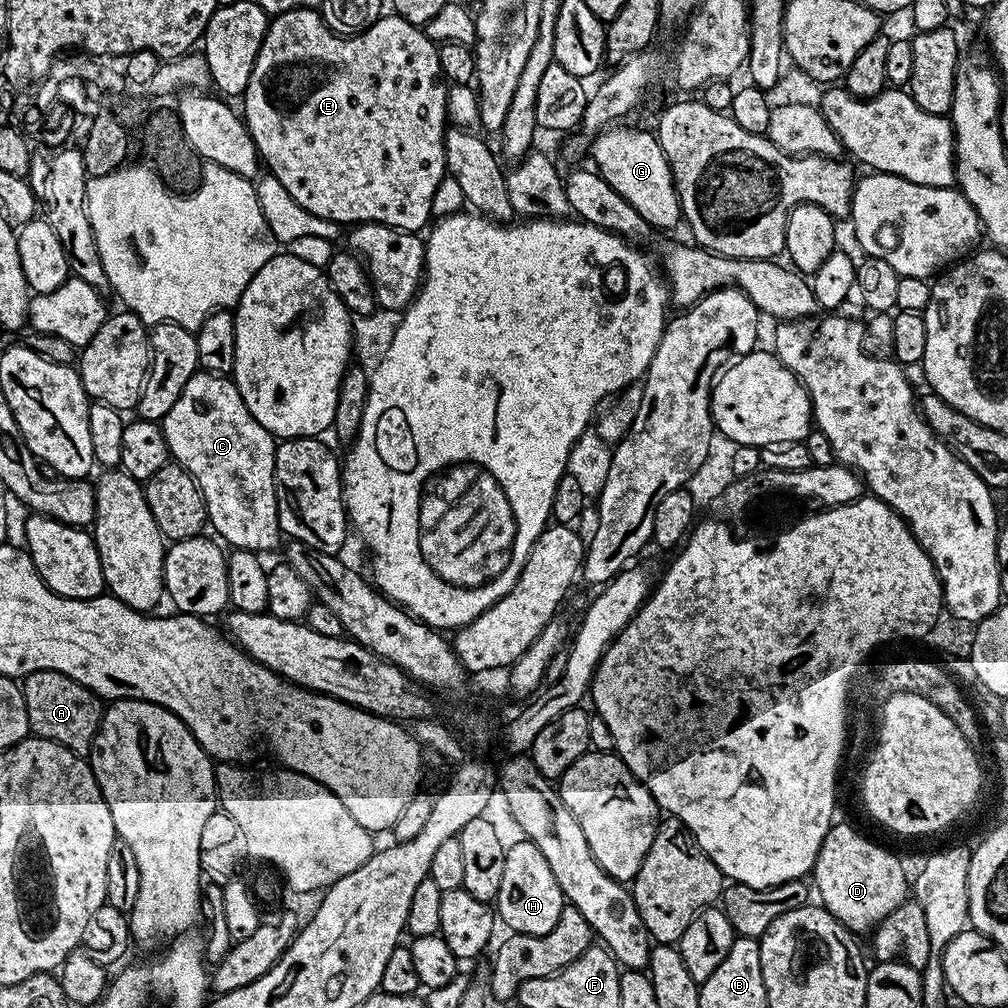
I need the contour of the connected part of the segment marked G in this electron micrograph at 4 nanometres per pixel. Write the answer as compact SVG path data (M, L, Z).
M609 127L591 141L590 160L593 160L591 163L594 165L595 171L599 172L601 178L606 182L610 182L610 186L614 190L618 190L618 194L622 194L622 198L626 198L626 202L630 202L630 206L634 206L636 213L653 229L672 228L676 223L679 225L682 220L680 199L676 193L676 183L662 146L656 141L656 137L651 131L643 132L640 128L618 127Z

